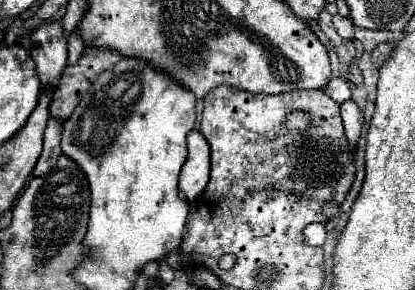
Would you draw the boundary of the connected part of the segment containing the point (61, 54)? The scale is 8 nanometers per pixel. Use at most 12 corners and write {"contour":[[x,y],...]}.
{"contour":[[60,22],[30,36],[42,90],[58,86],[68,44]]}

